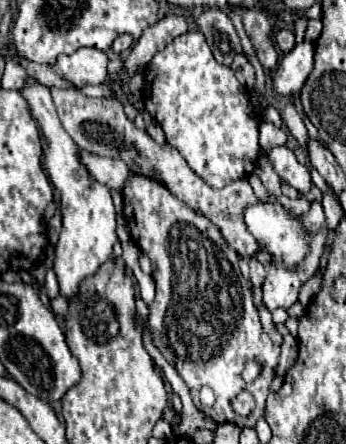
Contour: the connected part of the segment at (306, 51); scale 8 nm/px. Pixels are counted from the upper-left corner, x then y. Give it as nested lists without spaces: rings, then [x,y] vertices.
[[[310,42],[294,46],[272,72],[272,90],[278,96],[298,94],[314,68],[314,46]]]

